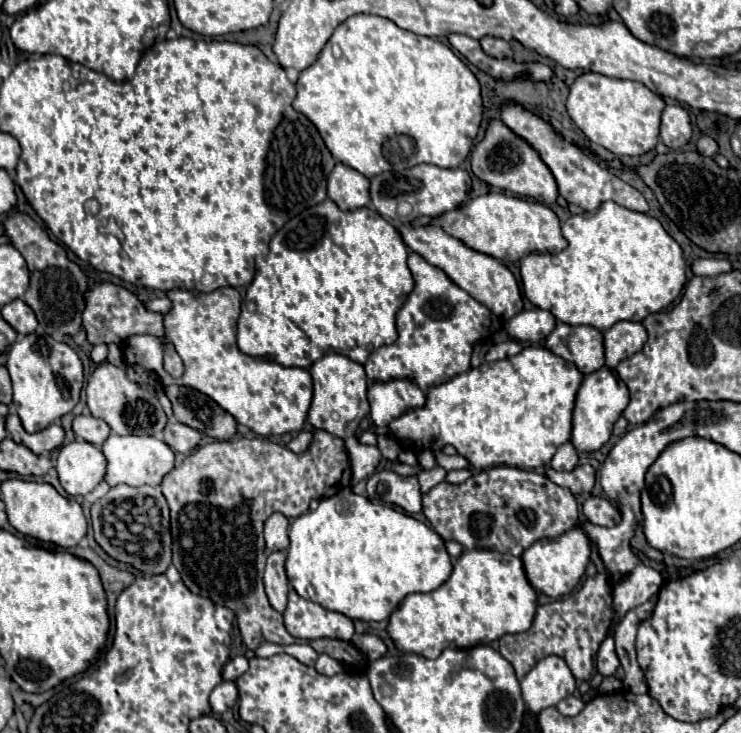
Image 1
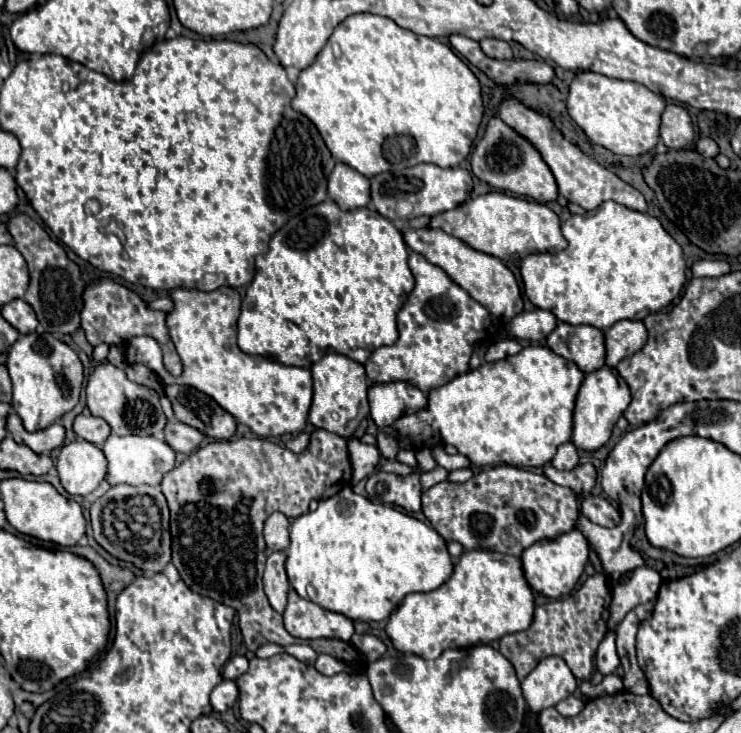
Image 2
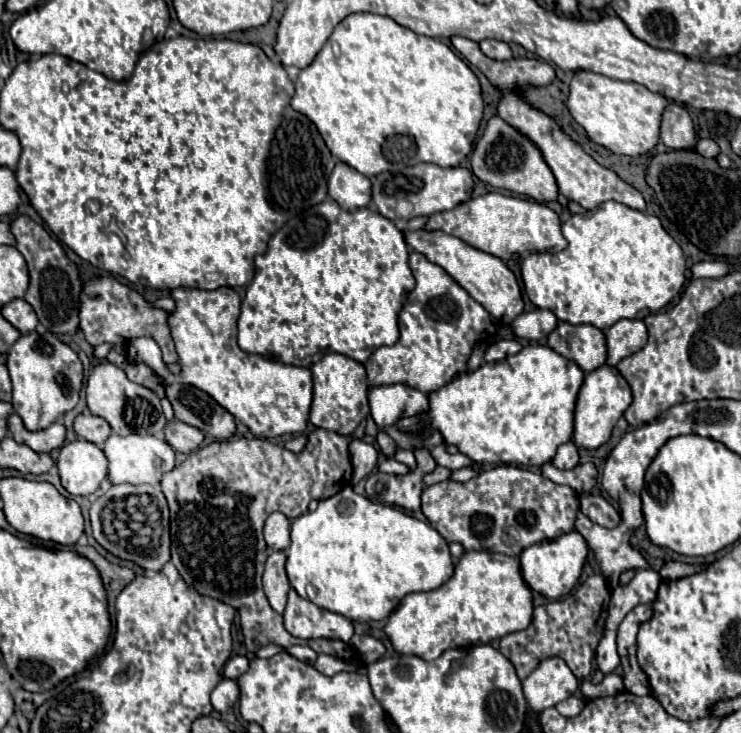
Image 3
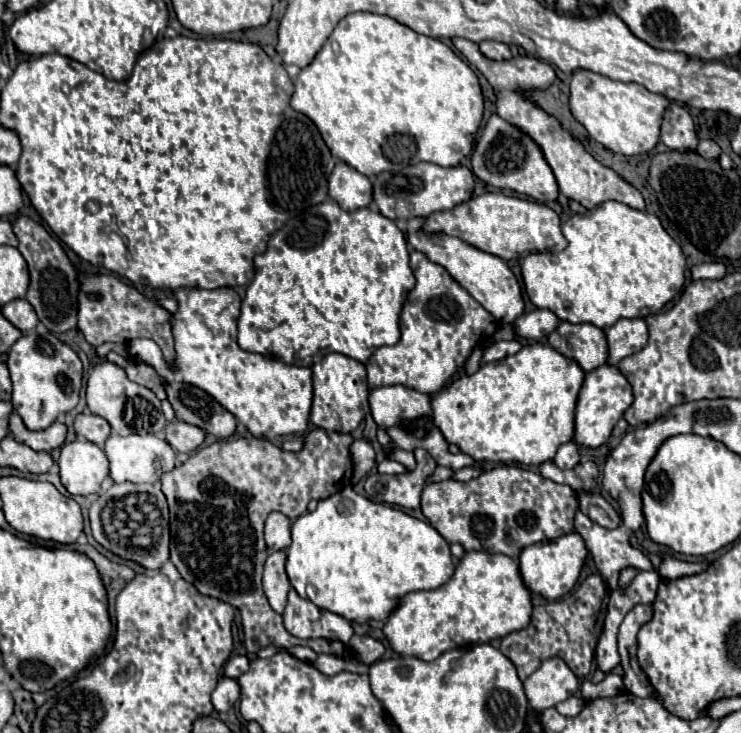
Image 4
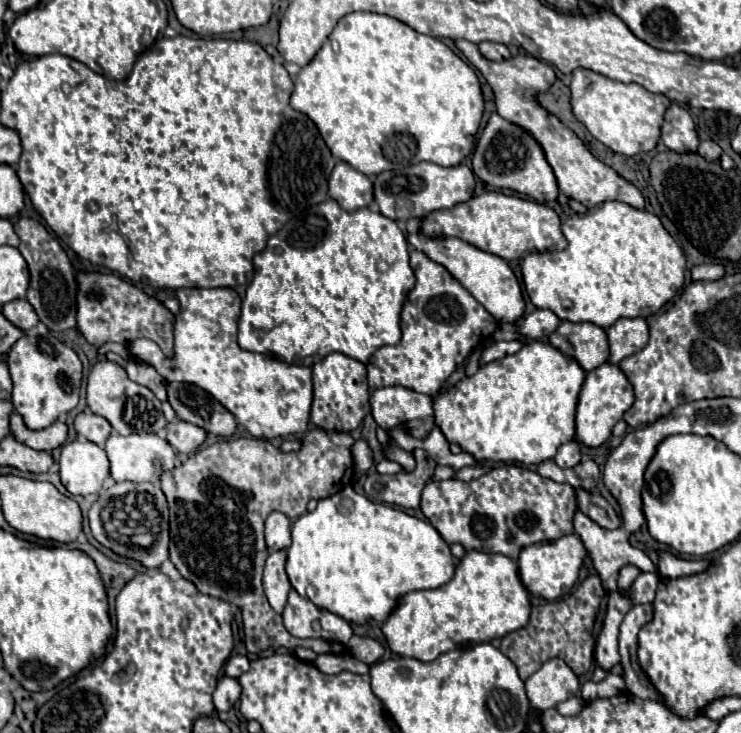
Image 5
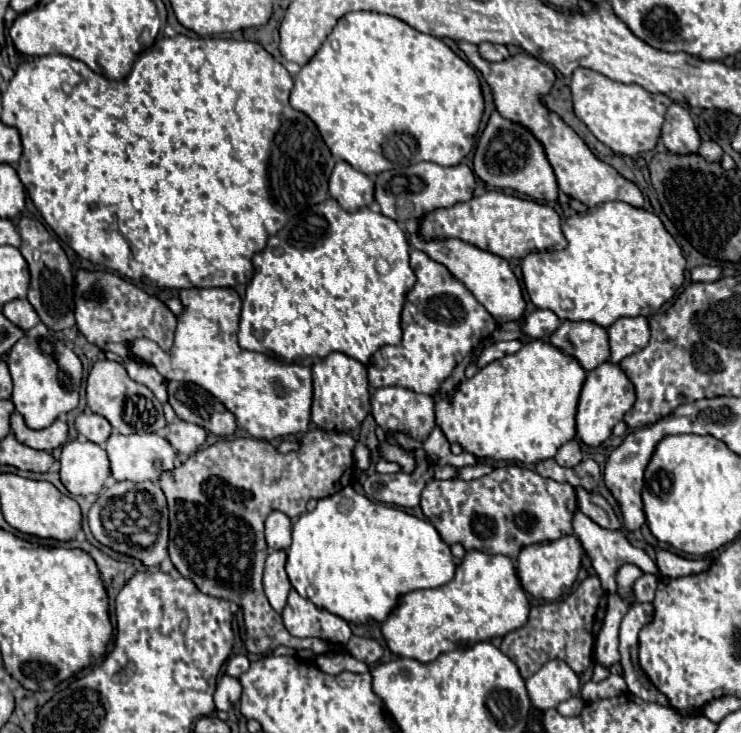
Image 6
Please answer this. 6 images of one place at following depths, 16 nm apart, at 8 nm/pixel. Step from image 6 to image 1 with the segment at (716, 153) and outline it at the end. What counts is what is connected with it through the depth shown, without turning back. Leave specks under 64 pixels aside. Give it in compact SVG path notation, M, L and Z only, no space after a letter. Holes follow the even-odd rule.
M700 136L700 140L696 142L696 150L698 150L702 156L716 156L718 144L716 144L710 136Z

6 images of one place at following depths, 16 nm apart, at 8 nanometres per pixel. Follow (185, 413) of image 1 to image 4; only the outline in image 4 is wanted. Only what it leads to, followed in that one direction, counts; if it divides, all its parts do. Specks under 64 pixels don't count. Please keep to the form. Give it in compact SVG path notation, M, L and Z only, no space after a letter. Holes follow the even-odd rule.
M172 382L166 386L166 392L178 420L194 424L216 438L230 438L234 434L236 418L198 386Z

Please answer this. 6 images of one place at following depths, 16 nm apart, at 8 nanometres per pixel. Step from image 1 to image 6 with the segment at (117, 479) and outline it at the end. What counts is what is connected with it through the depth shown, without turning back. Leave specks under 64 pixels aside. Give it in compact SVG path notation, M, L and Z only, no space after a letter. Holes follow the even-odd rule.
M114 432L108 442L106 442L106 452L110 458L110 468L112 468L112 476L122 482L122 480L130 480L130 482L144 482L144 480L152 480L158 482L160 474L166 470L174 468L174 460L176 460L176 452L172 448L172 444L158 436L158 434L118 434Z

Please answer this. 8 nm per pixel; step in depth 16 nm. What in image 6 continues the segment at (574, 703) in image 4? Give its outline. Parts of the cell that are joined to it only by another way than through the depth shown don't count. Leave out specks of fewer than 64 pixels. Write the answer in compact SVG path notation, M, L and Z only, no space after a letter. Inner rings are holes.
M572 696L570 700L566 700L566 702L562 702L556 710L562 714L562 716L576 716L582 708L584 708L584 700L580 698L580 696Z

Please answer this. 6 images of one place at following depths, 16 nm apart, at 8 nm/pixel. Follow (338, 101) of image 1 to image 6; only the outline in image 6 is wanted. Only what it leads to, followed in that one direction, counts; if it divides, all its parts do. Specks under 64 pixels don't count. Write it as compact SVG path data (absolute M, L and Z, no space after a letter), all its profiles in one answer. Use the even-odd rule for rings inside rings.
M348 12L346 16L342 16L336 22L334 30L328 34L328 38L320 46L320 50L296 74L294 88L290 92L290 104L292 104L292 108L304 112L318 126L326 146L330 148L330 152L336 158L346 160L348 164L352 164L356 170L360 170L364 174L378 174L378 172L384 172L384 170L406 166L408 162L418 164L422 160L436 162L440 166L456 166L474 148L476 132L480 128L480 120L482 120L482 114L484 114L484 98L482 98L480 82L478 82L478 76L476 76L474 68L466 60L462 60L456 52L452 52L440 38L434 38L430 34L422 34L422 32L414 30L410 24L402 22L400 18L394 18L394 16L388 16L388 14L378 14L378 12Z

